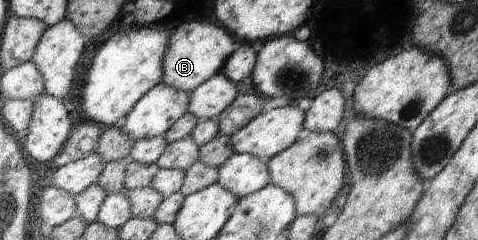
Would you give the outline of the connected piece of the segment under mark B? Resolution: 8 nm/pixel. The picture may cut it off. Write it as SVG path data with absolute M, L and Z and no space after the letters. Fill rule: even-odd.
M187 22L169 27L168 42L162 57L162 83L192 92L211 76L221 73L227 58L238 48L239 42L228 30L213 23Z

